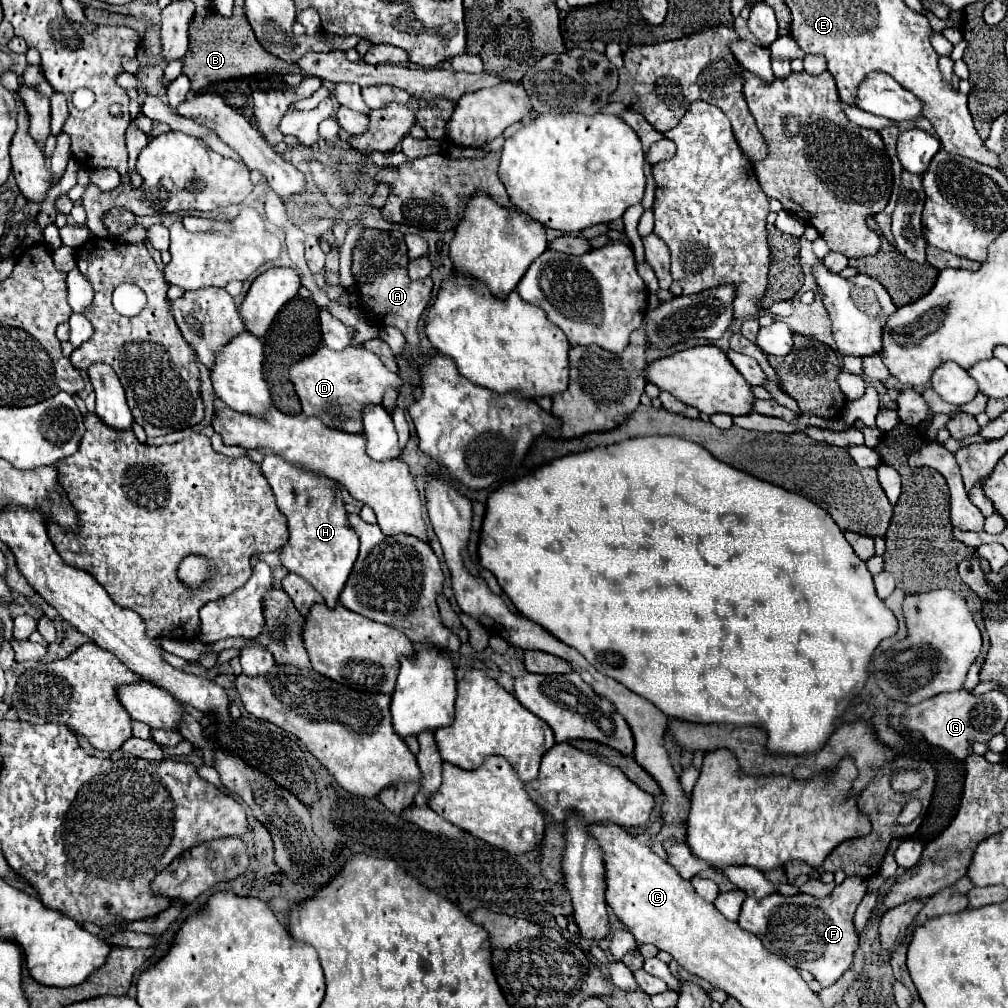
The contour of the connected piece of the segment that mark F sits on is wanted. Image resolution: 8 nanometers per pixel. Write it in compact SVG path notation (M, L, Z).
M848 877L842 885L834 887L828 899L814 899L812 895L782 897L780 893L770 895L762 901L746 897L746 901L742 903L738 925L760 937L768 951L780 951L780 957L788 965L796 969L808 969L816 977L816 981L820 981L824 987L830 987L852 963L852 955L858 943L852 917L864 895L866 879Z

